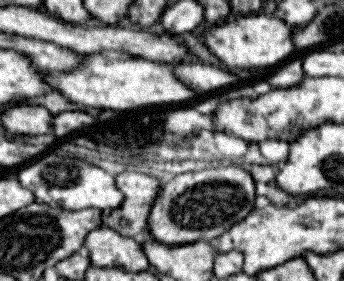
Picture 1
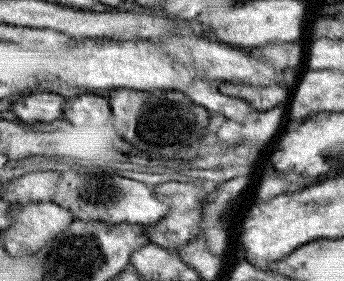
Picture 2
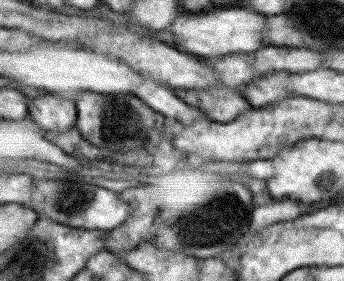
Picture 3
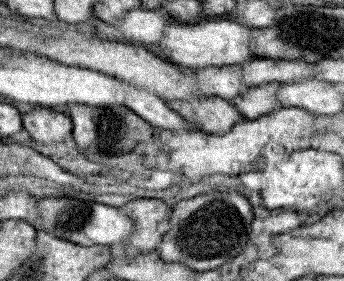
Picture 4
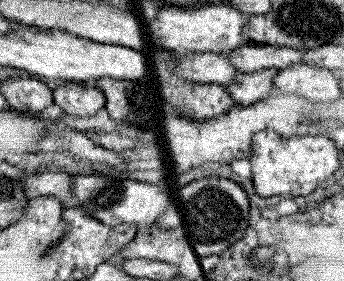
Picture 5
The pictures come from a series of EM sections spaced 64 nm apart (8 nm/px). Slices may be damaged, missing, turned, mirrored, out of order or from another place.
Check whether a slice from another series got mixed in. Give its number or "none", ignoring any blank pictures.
none

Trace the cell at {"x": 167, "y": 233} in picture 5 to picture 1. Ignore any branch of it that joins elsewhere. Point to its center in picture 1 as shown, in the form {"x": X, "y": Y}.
{"x": 194, "y": 264}

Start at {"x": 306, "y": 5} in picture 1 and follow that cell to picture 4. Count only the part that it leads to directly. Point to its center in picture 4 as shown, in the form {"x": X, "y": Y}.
{"x": 257, "y": 14}

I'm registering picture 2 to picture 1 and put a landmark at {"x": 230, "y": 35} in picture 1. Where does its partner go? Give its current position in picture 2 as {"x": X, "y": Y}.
{"x": 249, "y": 18}

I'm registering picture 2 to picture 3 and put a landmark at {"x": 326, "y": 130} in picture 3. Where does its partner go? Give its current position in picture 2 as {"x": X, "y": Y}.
{"x": 336, "y": 102}

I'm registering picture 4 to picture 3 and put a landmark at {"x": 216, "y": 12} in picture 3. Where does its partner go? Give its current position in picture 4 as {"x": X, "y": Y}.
{"x": 210, "y": 25}

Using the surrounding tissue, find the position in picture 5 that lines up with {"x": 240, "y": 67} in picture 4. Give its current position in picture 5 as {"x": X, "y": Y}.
{"x": 240, "y": 53}

